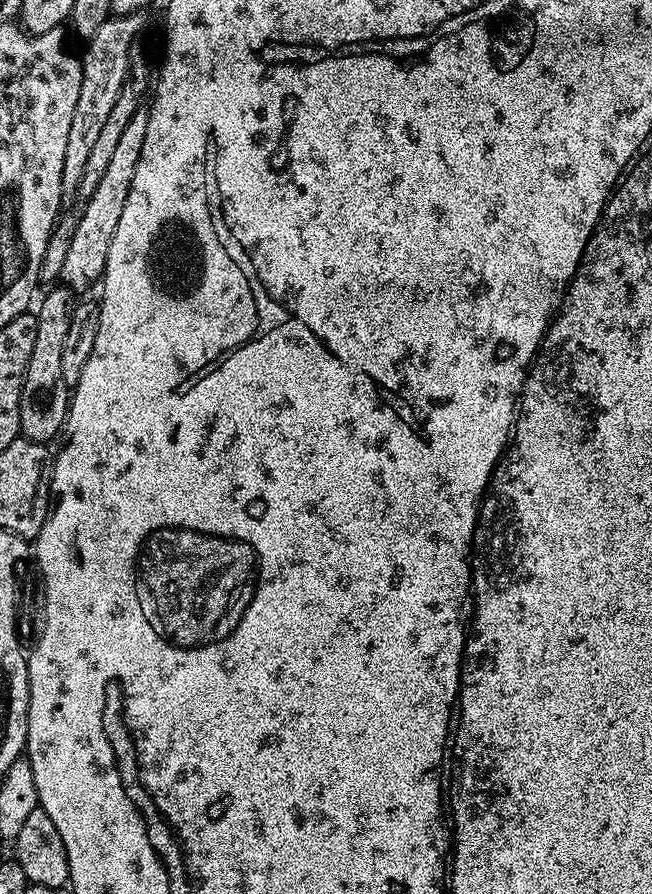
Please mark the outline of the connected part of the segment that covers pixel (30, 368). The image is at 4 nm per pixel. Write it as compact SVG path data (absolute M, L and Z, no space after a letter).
M52 286L45 292L48 293L41 298L40 309L35 309L34 312L38 334L34 338L34 350L30 350L30 362L26 366L20 395L20 436L39 444L52 442L59 432L61 435L68 418L70 386L62 378L62 349L66 343L66 333L70 331L74 307L71 288Z

